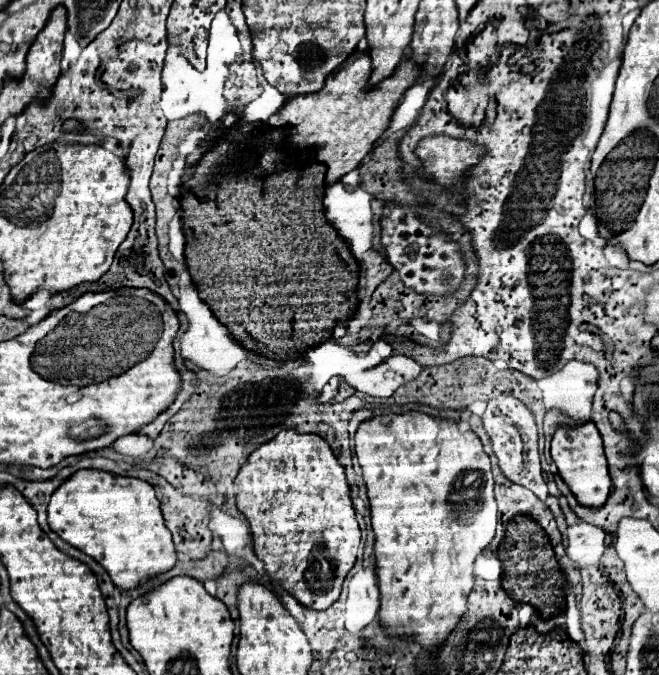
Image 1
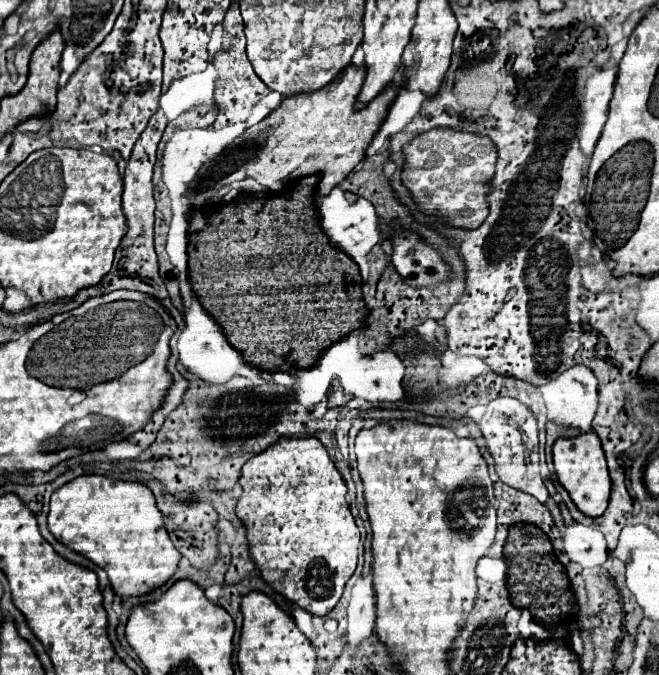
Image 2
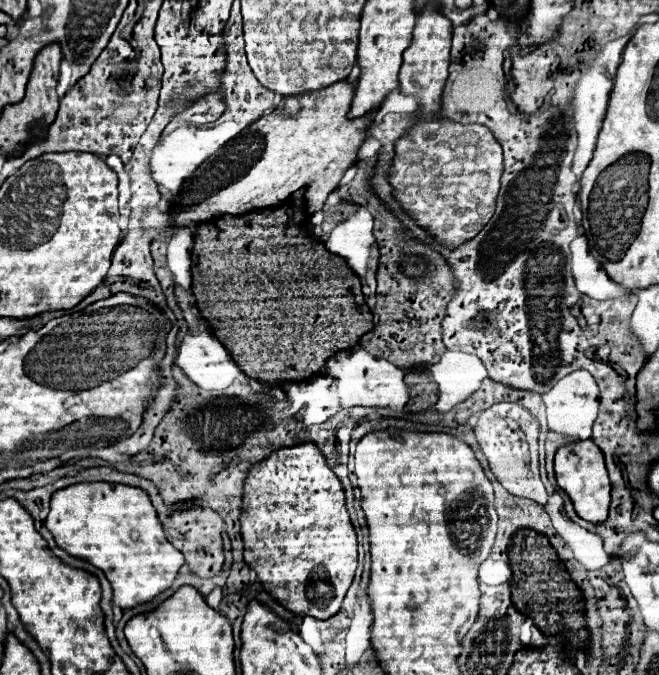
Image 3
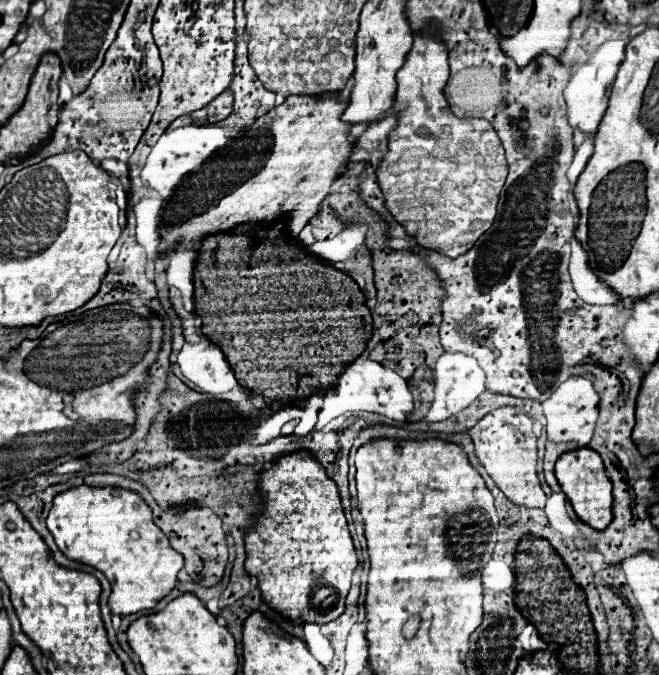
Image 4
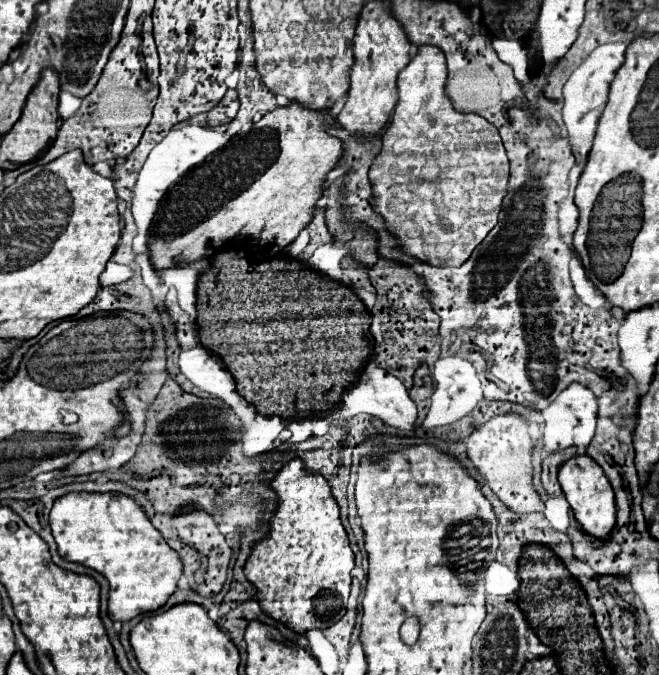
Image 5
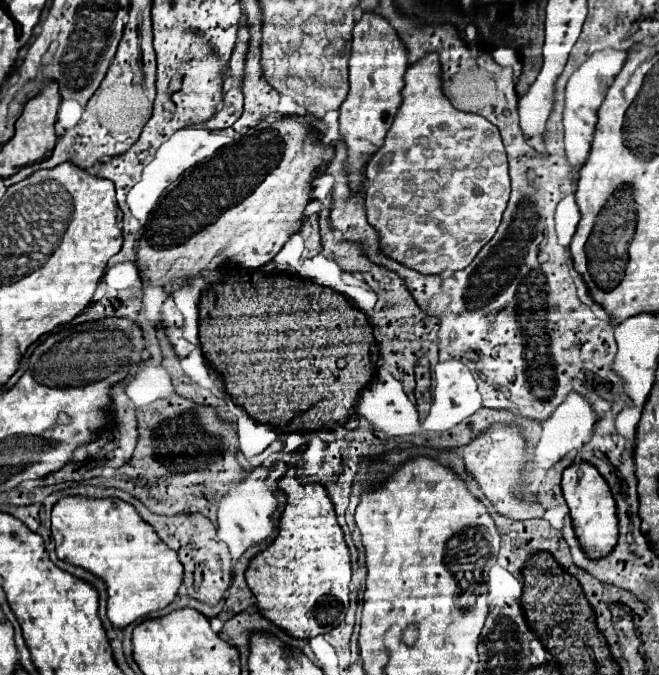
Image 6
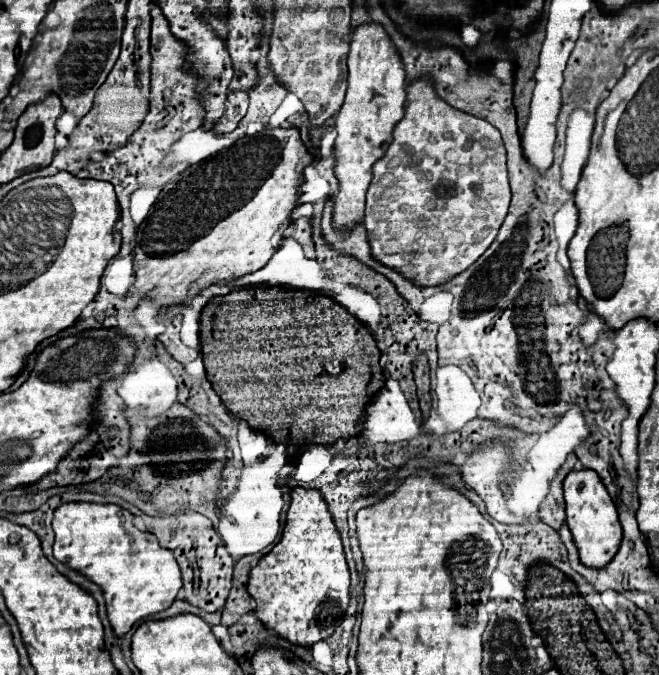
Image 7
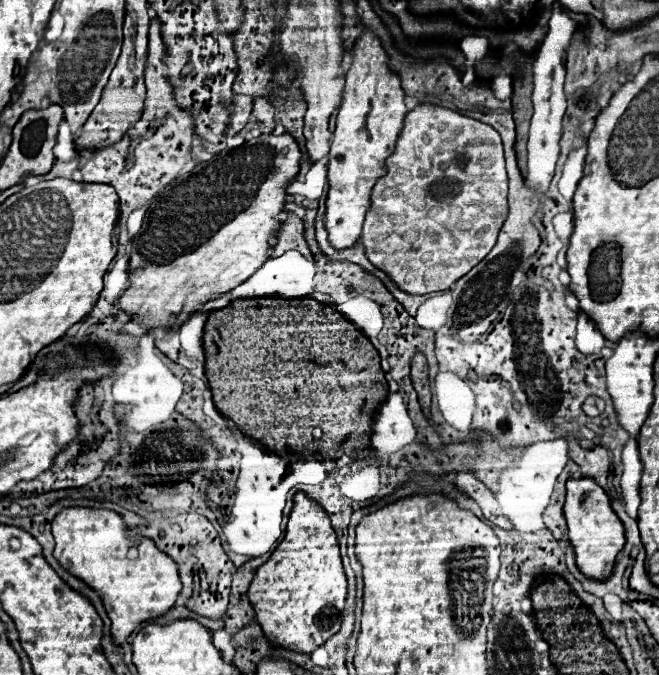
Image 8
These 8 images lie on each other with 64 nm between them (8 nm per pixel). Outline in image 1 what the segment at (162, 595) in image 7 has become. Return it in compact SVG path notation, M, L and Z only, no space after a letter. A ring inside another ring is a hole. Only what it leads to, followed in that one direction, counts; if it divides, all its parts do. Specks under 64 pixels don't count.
M78 470L52 494L48 524L64 542L92 556L120 590L134 590L142 580L160 576L176 564L172 536L164 524L154 488L138 478Z

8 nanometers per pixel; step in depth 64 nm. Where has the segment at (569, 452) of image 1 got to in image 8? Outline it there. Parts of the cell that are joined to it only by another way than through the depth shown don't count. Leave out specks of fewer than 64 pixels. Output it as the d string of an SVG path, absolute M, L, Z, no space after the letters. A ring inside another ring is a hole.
M578 478L566 482L568 494L564 504L564 516L568 522L568 540L574 548L578 570L592 580L606 580L616 564L616 554L624 548L626 536L620 518L612 512L606 492L594 484L594 480Z

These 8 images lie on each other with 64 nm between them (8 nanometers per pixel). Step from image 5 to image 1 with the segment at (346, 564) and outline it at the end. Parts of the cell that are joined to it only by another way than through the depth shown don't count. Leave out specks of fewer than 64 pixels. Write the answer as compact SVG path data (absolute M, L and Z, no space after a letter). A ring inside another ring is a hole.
M282 430L276 438L258 446L248 456L234 484L240 488L240 494L236 496L236 508L240 514L248 516L254 552L258 560L264 562L266 574L302 606L314 610L330 608L340 596L346 574L356 564L360 546L360 528L352 508L346 474L330 446L318 434Z

